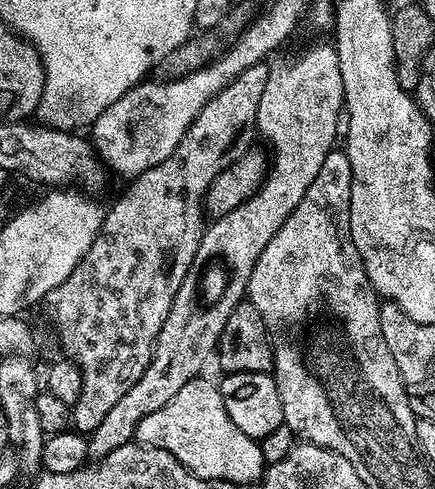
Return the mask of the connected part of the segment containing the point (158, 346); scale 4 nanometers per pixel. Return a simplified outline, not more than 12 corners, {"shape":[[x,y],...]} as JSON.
{"shape":[[331,43],[269,71],[268,174],[205,227],[148,364],[87,437],[129,443],[217,351],[343,112]]}

